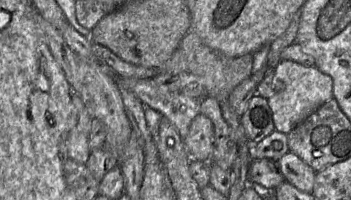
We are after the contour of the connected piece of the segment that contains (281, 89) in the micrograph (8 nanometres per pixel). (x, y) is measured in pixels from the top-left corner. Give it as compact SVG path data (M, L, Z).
M281 60L274 70L273 95L268 99L275 129L288 134L322 104L333 97L333 79L316 66Z

